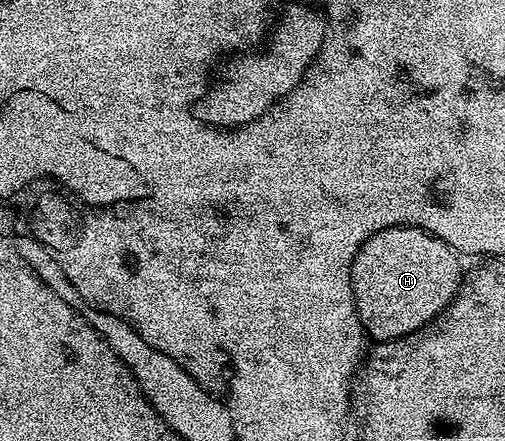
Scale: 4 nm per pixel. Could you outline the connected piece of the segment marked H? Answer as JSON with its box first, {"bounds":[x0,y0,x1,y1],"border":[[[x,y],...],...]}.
{"bounds":[350,228,462,340],"border":[[[382,228],[367,237],[350,270],[356,313],[367,339],[397,340],[429,324],[456,297],[462,279],[459,258],[453,245],[427,228]]]}

